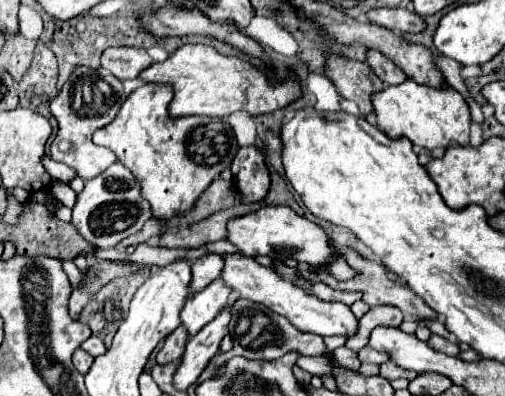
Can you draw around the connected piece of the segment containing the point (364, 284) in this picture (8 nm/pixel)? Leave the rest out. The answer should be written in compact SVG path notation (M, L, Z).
M336 244L334 248L340 250L340 252L344 252L348 264L350 264L352 268L358 270L358 274L356 274L352 280L338 282L338 280L334 280L330 274L326 274L324 270L312 270L308 264L298 264L298 266L296 266L298 276L304 278L304 280L310 280L310 282L322 282L322 284L326 284L326 286L332 286L334 290L362 292L362 300L364 300L368 306L382 306L382 304L388 304L388 306L396 306L396 308L400 308L406 316L410 314L410 316L414 316L414 318L436 318L436 312L434 312L432 308L428 308L428 306L420 300L420 296L416 296L416 294L414 294L412 290L408 290L408 288L396 286L396 284L386 276L386 268L384 268L382 264L378 264L378 262L374 262L374 260L366 260L366 258L362 258L360 254L356 254L354 250L350 250L350 248L346 248L346 246Z

